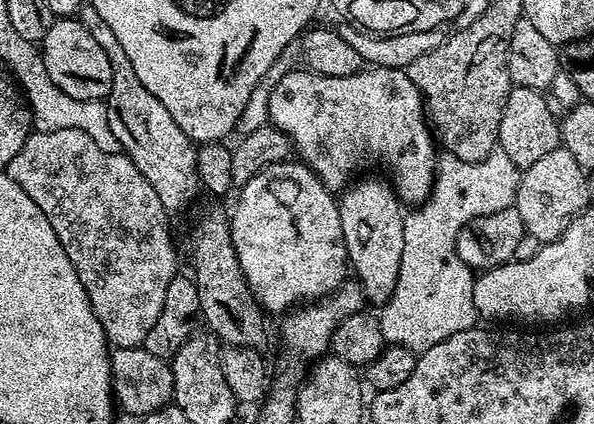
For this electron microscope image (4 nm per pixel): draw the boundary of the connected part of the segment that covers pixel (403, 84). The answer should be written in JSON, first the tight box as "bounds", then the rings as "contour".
{"bounds":[269,68,438,206],"contour":[[[364,68],[352,76],[344,77],[326,77],[323,74],[317,74],[311,70],[303,70],[304,72],[295,69],[285,74],[278,82],[271,87],[269,96],[269,121],[278,129],[283,131],[290,137],[293,149],[297,157],[306,163],[311,171],[318,177],[319,183],[330,190],[343,189],[350,181],[350,176],[357,170],[370,162],[382,162],[390,172],[390,182],[394,192],[400,202],[406,206],[419,206],[430,197],[430,193],[434,187],[434,174],[437,170],[438,150],[436,142],[431,132],[428,120],[425,116],[425,106],[422,102],[422,94],[412,84],[411,78],[406,74],[405,69],[392,68]]]}

